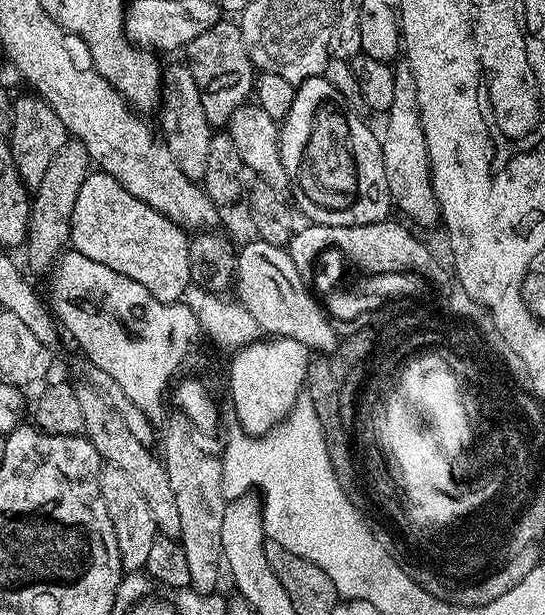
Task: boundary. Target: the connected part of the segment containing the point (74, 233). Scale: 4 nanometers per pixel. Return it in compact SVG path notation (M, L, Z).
M90 172L83 180L71 212L68 241L72 249L91 256L93 262L107 264L109 270L123 272L147 288L157 302L182 301L190 289L189 240L190 235L178 223L143 200L135 200L119 180L100 172Z

